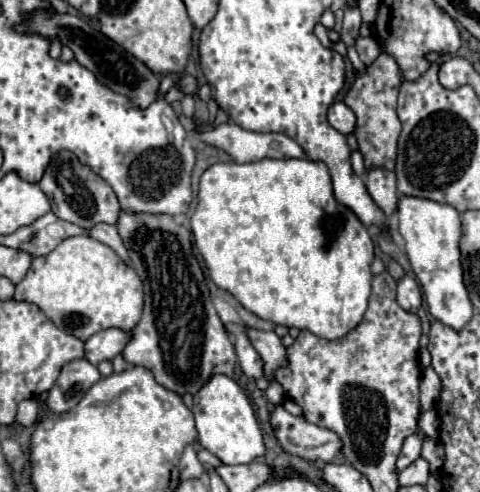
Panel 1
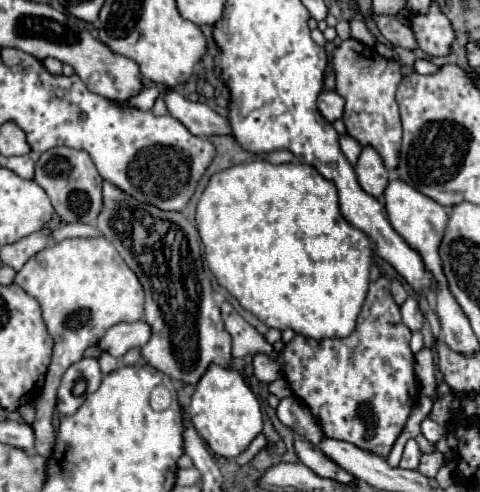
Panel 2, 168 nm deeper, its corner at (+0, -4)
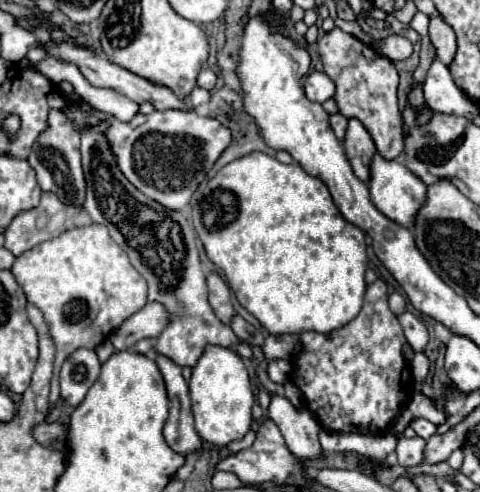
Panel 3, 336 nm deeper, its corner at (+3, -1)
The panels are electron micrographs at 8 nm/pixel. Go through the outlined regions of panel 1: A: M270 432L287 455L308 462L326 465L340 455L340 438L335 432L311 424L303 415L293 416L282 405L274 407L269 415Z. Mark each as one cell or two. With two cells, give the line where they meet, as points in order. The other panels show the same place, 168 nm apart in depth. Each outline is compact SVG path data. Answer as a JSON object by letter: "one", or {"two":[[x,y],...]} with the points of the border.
{"A":"one"}

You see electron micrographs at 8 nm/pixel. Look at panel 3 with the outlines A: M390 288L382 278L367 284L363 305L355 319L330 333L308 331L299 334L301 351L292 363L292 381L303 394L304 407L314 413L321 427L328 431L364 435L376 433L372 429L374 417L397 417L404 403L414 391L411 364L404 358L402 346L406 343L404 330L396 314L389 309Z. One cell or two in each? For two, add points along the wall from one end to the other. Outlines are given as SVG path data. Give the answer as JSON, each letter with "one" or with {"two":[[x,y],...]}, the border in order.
{"A":"one"}

